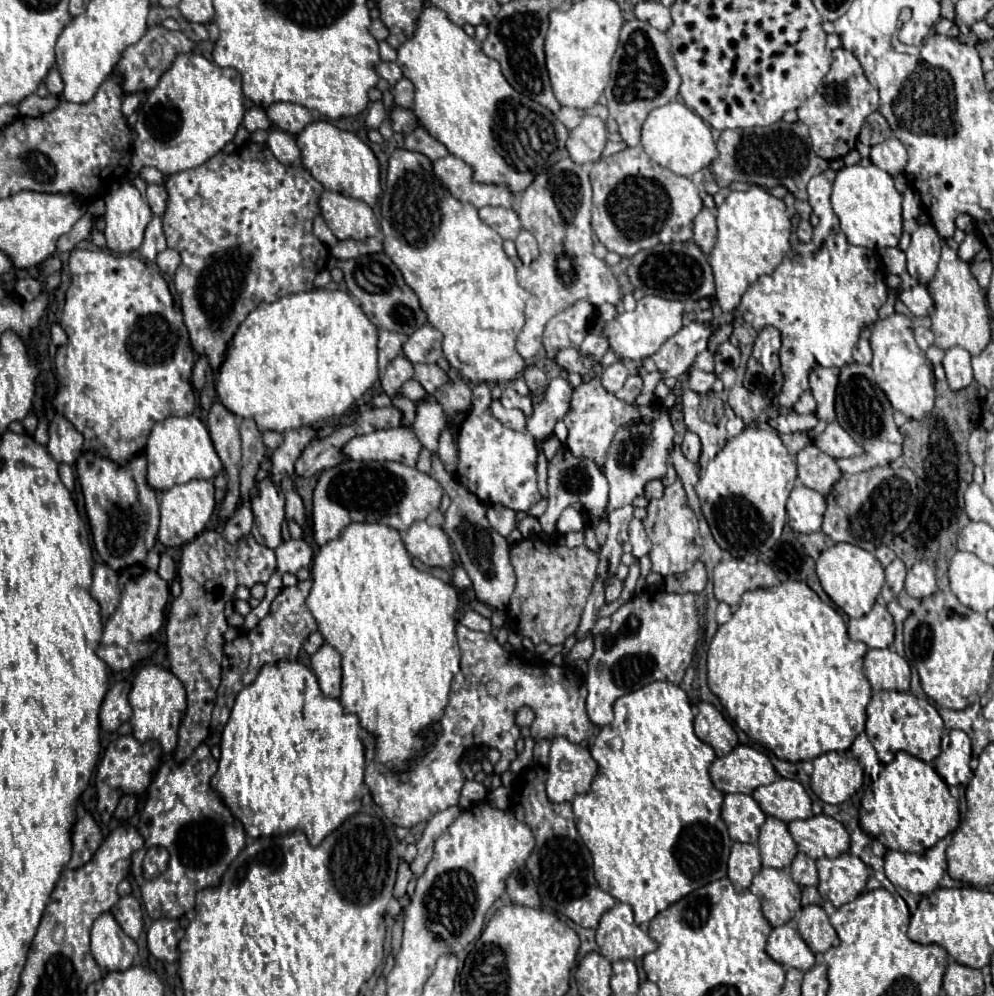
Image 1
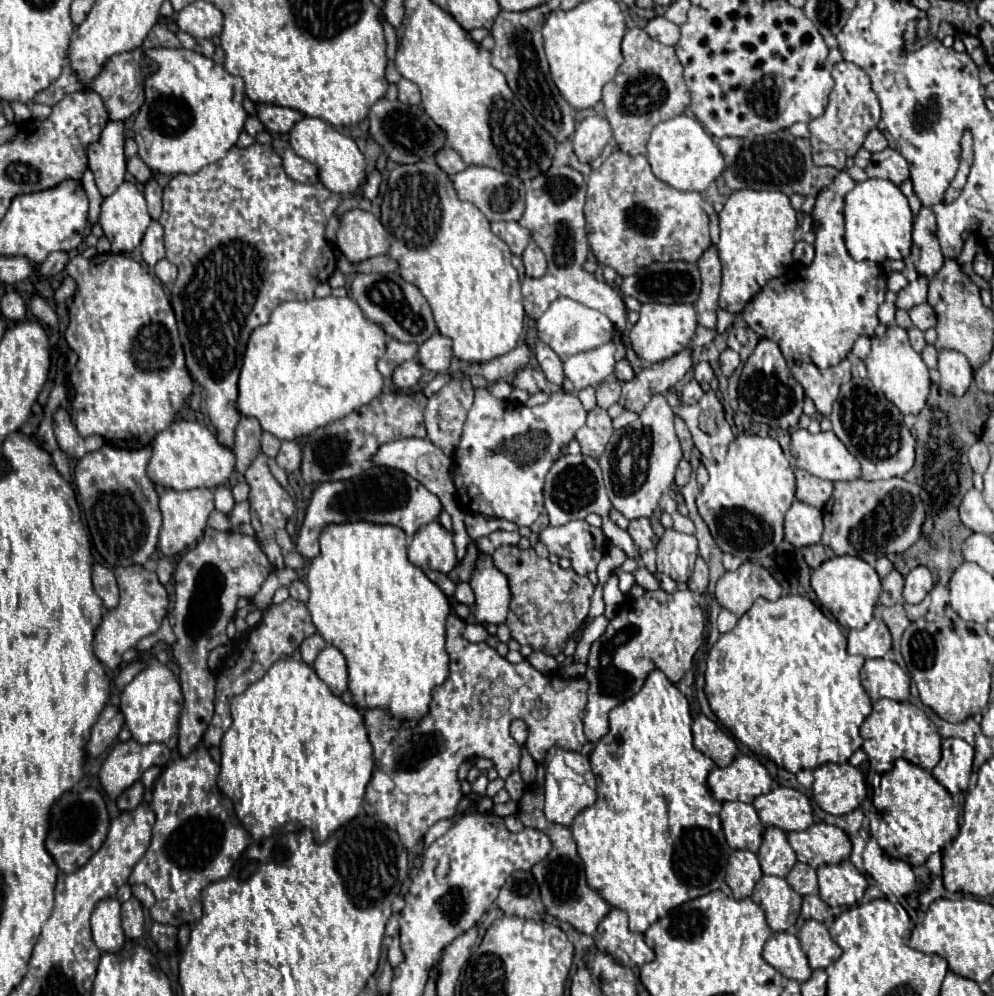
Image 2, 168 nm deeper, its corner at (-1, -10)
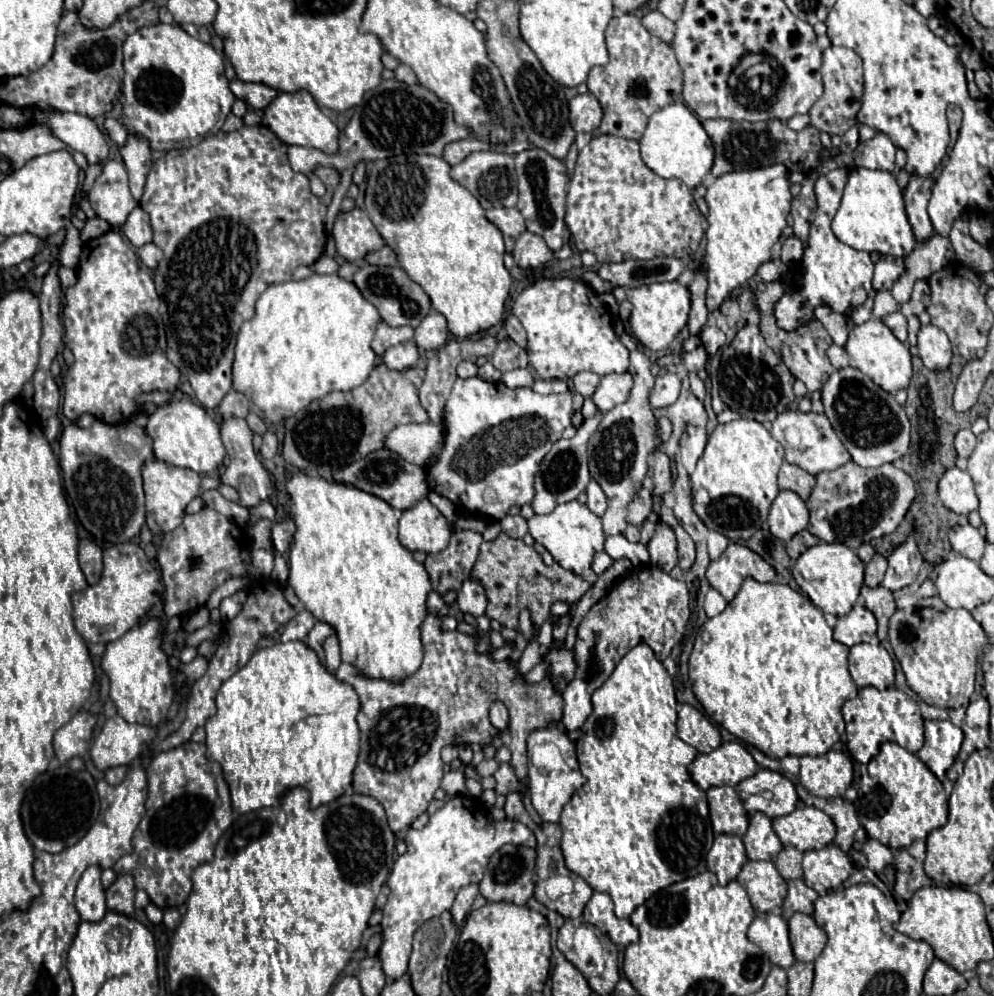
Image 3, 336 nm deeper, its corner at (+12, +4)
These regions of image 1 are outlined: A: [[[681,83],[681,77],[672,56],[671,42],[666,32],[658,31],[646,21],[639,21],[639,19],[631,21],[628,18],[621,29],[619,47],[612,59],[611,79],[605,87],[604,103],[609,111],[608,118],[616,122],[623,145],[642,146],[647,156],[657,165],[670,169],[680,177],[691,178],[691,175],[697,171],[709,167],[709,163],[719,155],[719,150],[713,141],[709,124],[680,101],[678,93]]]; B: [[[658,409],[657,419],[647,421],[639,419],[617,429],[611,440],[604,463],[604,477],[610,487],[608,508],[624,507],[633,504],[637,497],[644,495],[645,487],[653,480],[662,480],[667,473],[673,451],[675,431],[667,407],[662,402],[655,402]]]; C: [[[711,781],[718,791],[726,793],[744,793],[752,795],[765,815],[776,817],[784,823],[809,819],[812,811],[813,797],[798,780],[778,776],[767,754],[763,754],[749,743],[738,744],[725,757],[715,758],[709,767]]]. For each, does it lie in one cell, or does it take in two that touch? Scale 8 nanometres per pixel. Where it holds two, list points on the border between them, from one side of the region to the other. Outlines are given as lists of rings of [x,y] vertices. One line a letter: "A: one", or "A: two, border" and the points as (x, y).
A: two, border (678, 99), (676, 98), (661, 106), (657, 106), (646, 117), (641, 127), (640, 145)
B: one
C: two, border (778, 778), (775, 778), (769, 784), (759, 786), (752, 794)

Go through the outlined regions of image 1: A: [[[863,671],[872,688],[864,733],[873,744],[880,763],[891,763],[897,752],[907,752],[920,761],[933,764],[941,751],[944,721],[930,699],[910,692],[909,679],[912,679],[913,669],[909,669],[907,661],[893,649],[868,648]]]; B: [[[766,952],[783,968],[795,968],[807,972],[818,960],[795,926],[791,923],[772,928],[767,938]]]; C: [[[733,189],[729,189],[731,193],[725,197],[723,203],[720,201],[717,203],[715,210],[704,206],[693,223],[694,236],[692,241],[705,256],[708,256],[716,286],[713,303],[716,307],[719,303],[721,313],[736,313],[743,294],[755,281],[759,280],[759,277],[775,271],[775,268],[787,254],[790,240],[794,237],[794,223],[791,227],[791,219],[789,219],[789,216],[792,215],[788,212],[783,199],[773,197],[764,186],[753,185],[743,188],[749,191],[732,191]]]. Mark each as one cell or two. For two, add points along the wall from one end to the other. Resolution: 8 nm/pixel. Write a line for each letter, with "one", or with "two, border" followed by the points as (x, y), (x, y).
A: two, border (872, 692), (884, 689), (909, 692)
B: one
C: two, border (715, 210), (717, 231), (714, 246), (708, 256)

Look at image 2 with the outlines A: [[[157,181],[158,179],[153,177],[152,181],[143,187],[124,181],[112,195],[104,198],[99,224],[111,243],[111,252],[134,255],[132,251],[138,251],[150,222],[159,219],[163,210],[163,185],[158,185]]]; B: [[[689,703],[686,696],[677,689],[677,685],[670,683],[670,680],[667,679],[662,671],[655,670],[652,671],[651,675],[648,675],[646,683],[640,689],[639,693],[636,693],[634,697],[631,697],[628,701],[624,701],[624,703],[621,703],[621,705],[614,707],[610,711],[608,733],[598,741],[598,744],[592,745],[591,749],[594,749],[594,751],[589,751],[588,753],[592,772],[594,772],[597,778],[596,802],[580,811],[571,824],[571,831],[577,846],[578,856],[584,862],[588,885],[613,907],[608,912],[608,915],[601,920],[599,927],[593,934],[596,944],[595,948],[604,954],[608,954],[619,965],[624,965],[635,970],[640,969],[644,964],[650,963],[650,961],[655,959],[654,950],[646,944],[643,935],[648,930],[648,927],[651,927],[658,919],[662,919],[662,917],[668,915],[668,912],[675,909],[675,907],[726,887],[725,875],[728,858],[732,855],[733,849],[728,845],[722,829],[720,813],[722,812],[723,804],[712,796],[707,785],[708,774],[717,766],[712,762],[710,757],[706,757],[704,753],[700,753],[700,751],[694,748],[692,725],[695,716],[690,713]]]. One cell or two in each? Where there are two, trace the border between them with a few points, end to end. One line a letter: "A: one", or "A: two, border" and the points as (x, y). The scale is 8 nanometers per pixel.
A: two, border (142, 187), (141, 191), (145, 198), (147, 212), (153, 219)
B: two, border (613, 908), (620, 908), (627, 916), (628, 927), (632, 931), (642, 934)

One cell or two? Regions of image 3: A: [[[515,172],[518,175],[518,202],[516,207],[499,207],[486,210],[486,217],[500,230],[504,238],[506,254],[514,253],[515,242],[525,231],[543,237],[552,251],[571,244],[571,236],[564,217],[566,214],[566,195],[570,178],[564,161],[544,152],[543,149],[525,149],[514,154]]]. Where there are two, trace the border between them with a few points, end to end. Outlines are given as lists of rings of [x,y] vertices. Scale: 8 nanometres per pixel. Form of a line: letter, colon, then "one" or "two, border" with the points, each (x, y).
A: two, border (515, 208), (524, 218), (527, 230)

